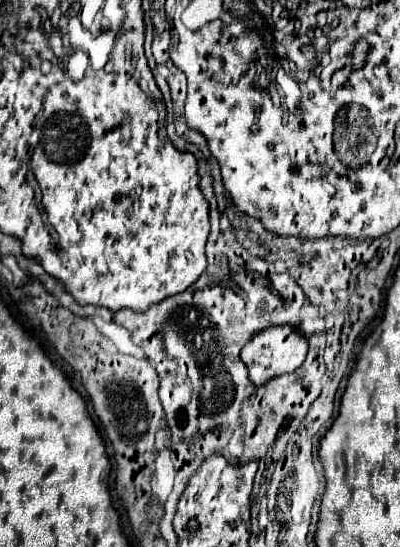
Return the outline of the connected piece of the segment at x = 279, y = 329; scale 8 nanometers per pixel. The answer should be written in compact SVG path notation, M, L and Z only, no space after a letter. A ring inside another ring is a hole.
M284 323L284 325L268 325L268 327L256 331L252 335L252 339L242 347L240 357L248 365L252 383L264 385L268 379L272 379L276 375L292 373L296 367L300 367L306 359L306 351L308 351L308 339L300 331L296 331Z

